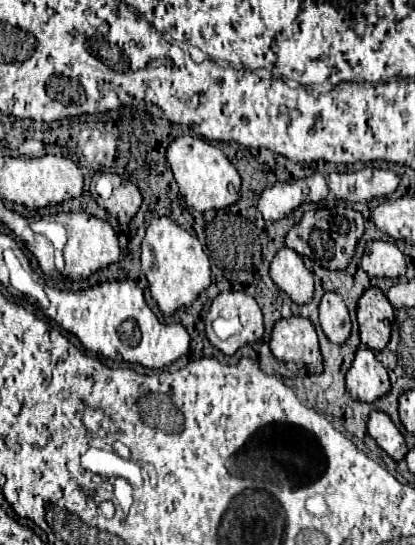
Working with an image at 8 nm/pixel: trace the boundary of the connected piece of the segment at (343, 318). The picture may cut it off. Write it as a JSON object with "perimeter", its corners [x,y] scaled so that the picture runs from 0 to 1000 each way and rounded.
{"perimeter":[[[783,534],[769,556],[769,593],[778,611],[802,629],[827,629],[841,618],[846,607],[846,585],[841,571],[831,563],[831,552],[807,534]]]}

